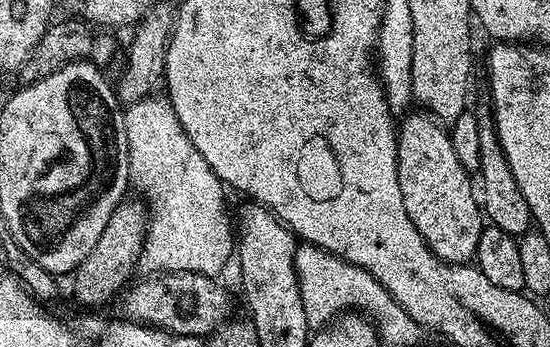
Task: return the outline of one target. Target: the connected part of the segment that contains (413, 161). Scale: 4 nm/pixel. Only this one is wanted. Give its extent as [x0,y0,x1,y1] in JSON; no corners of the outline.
[398,109,484,264]

